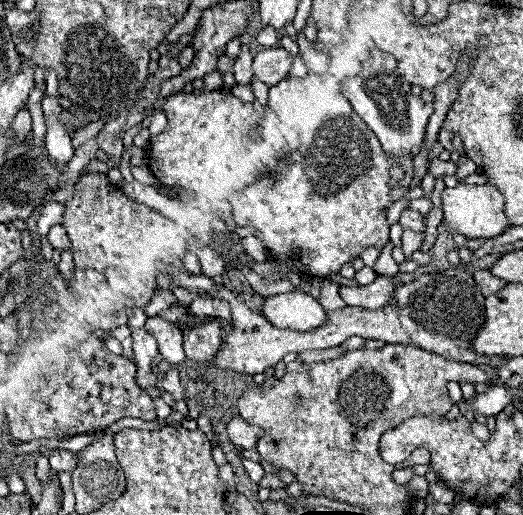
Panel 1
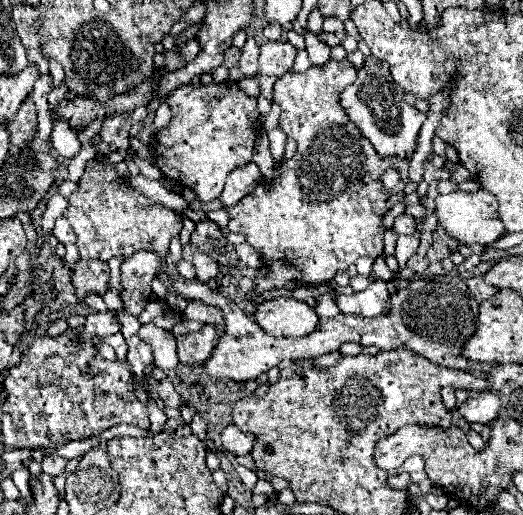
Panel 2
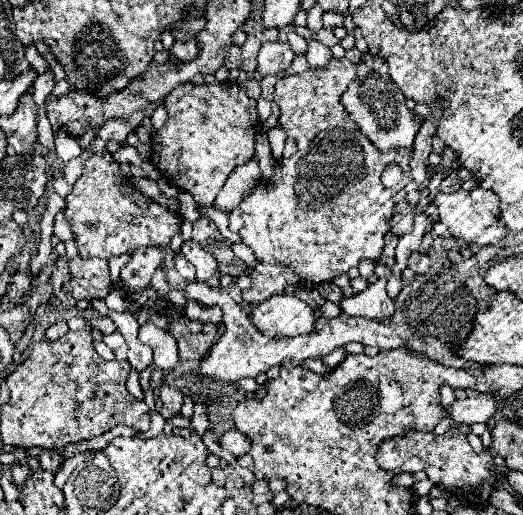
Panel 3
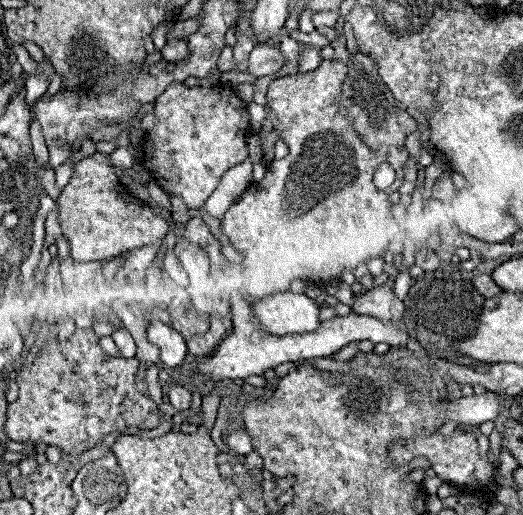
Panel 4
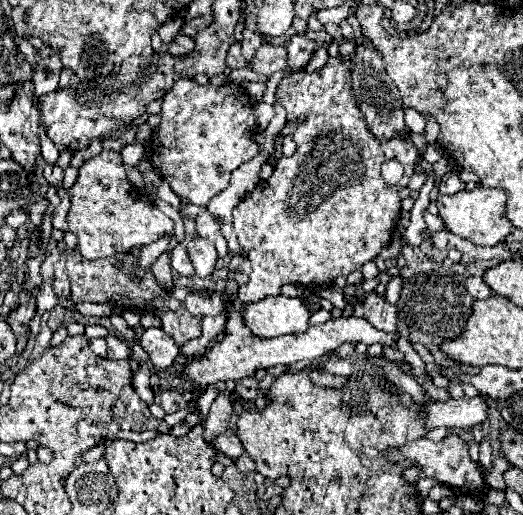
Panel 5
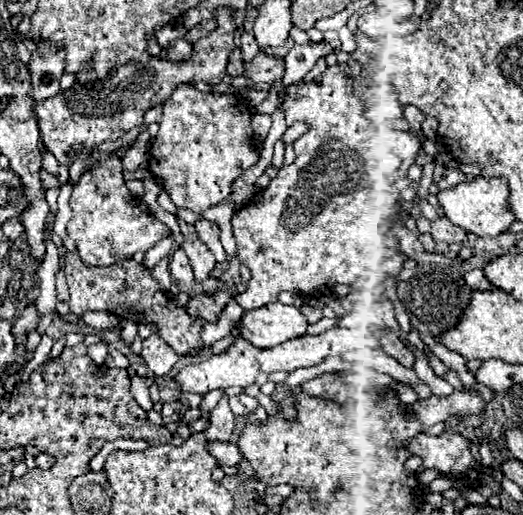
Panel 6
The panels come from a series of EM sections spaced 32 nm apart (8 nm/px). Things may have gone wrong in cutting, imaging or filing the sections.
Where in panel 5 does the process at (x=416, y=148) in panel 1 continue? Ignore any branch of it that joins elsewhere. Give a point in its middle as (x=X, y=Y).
(x=376, y=94)

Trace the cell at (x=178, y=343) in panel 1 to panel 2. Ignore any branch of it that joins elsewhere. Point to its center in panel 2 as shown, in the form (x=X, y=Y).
(x=165, y=348)

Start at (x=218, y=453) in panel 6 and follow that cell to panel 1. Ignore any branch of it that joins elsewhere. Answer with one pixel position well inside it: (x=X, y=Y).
(x=246, y=435)

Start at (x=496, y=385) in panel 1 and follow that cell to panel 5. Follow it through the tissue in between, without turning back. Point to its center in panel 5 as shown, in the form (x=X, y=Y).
(x=465, y=413)

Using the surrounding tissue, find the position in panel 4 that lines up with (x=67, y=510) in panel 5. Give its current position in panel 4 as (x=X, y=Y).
(x=75, y=508)

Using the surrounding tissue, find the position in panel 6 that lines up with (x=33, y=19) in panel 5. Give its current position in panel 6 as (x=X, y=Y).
(x=32, y=27)

